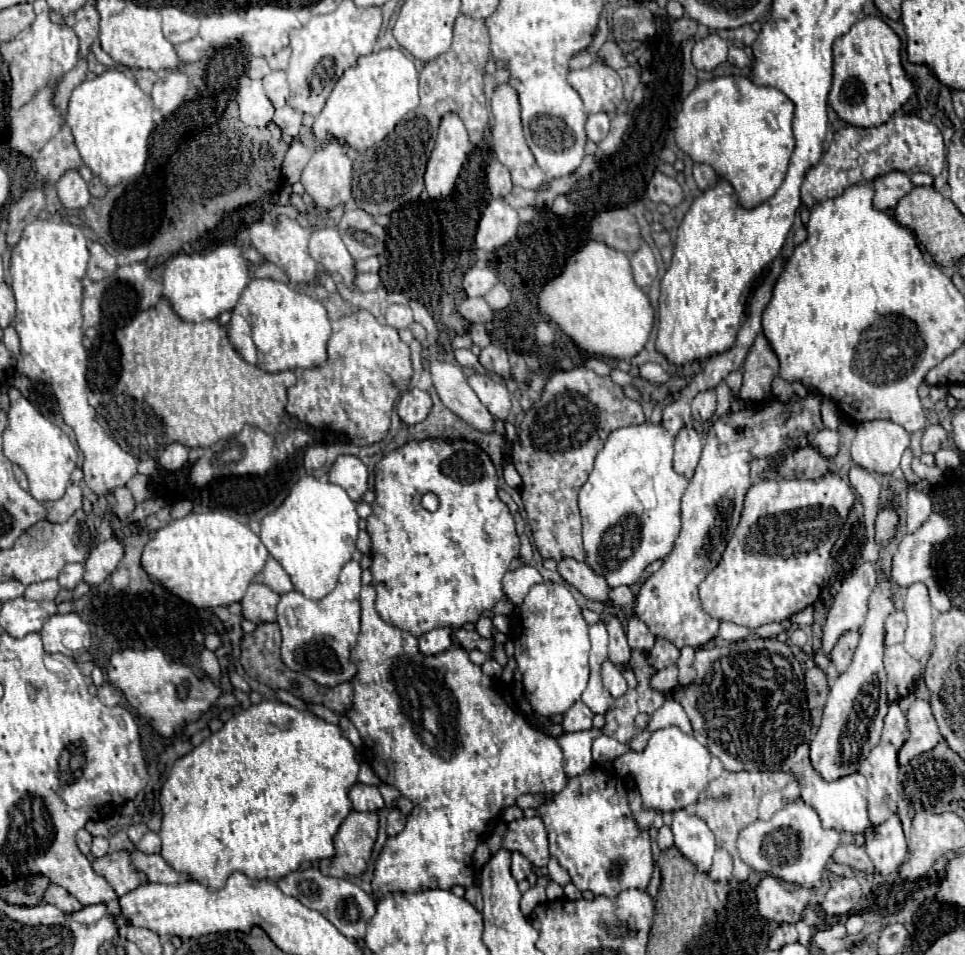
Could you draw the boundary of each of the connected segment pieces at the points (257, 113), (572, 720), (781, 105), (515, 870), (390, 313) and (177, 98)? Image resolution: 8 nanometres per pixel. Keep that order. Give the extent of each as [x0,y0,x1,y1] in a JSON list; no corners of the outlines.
[[237,77,275,125],[563,701,593,731],[675,77,795,207],[511,853,533,881],[385,303,413,329],[151,69,187,115]]

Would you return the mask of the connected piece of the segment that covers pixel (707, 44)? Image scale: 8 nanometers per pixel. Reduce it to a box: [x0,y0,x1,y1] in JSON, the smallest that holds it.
[693,33,729,71]

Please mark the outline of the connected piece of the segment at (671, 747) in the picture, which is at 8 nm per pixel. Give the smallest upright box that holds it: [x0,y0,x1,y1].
[613,727,711,813]

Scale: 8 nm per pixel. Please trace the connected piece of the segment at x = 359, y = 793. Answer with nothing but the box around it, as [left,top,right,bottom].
[349,783,385,811]

